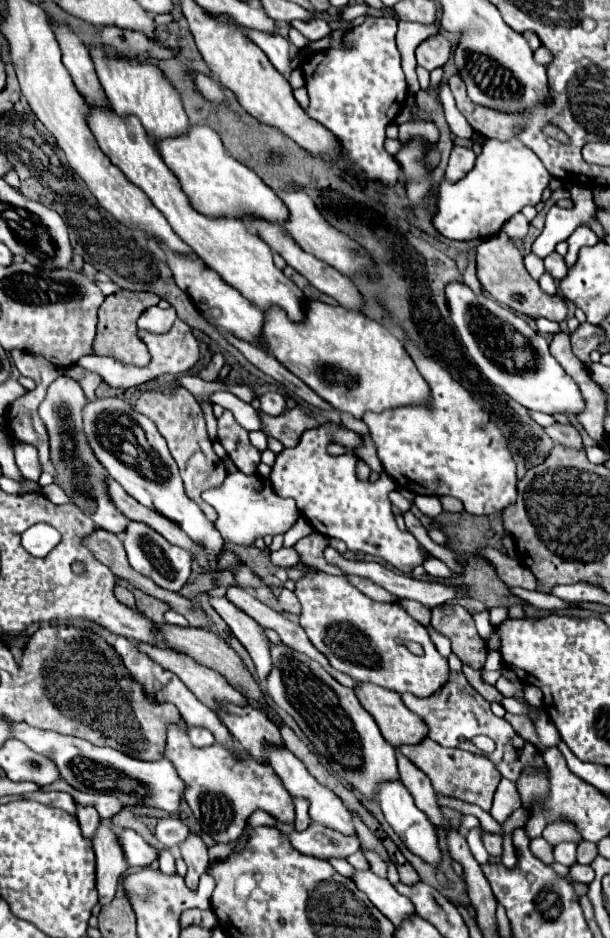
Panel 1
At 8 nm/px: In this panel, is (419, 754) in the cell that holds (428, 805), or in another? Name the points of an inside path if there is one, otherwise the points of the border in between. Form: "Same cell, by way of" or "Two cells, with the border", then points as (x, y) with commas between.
Two cells, with the border (399, 747), (399, 751), (406, 758), (409, 758), (415, 764), (415, 767), (420, 768), (428, 776), (437, 793)

